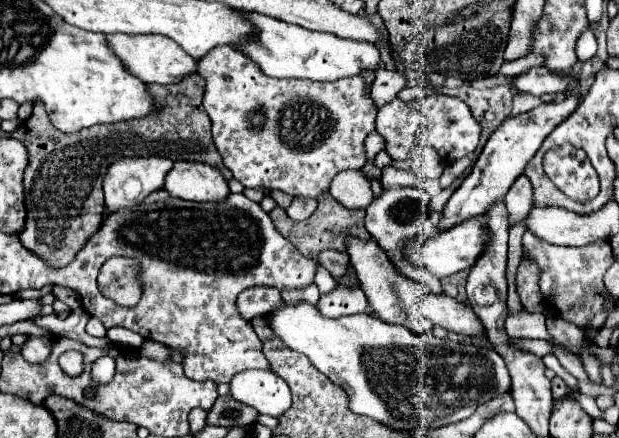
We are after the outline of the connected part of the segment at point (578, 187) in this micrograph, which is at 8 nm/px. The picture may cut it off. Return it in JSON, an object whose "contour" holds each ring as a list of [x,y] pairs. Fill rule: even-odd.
{"contour":[[[572,144],[550,148],[544,154],[544,172],[572,200],[590,200],[600,192],[599,177],[588,156]]]}

